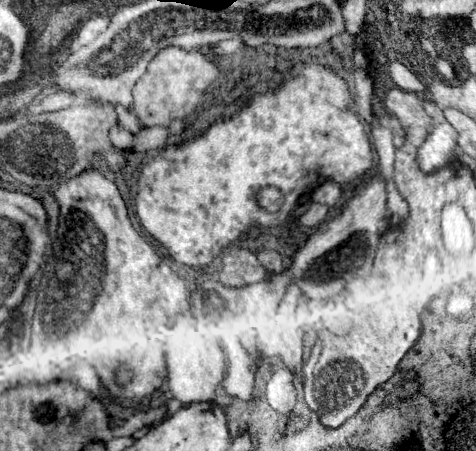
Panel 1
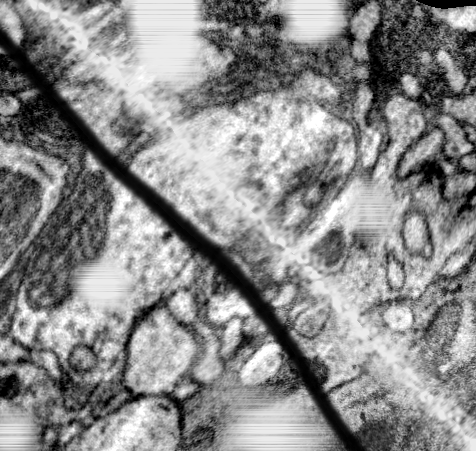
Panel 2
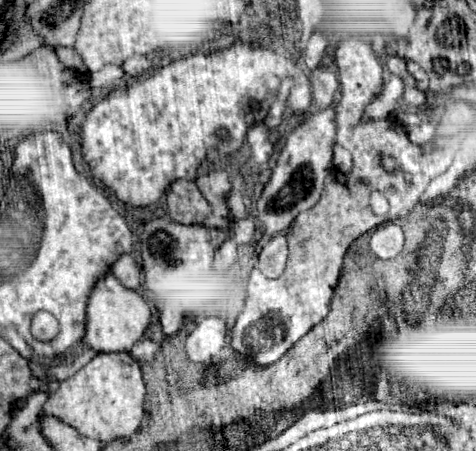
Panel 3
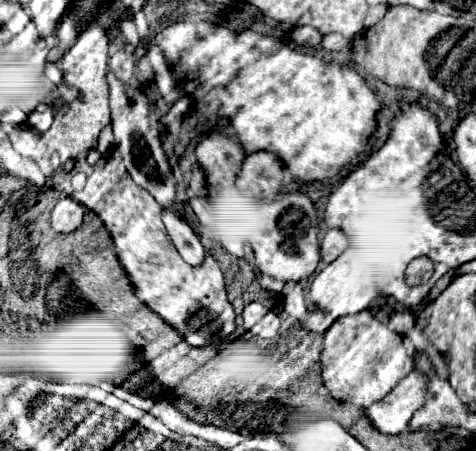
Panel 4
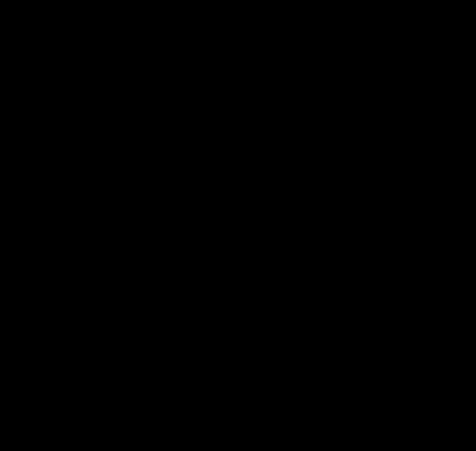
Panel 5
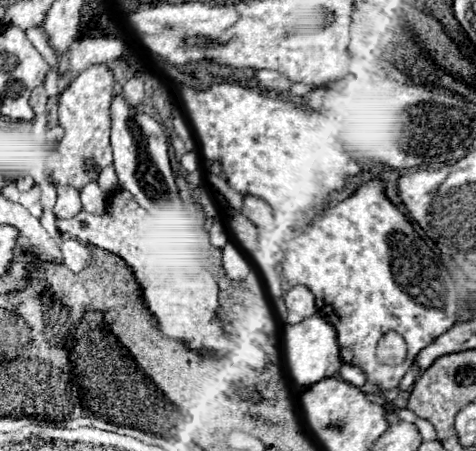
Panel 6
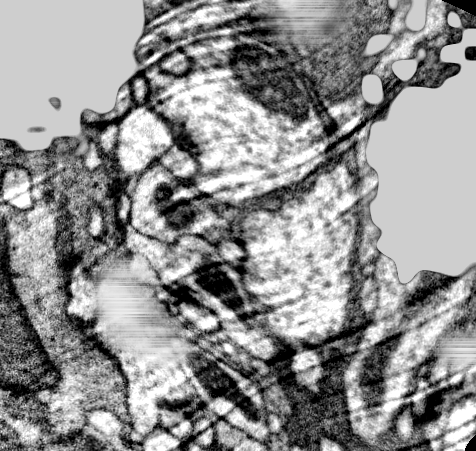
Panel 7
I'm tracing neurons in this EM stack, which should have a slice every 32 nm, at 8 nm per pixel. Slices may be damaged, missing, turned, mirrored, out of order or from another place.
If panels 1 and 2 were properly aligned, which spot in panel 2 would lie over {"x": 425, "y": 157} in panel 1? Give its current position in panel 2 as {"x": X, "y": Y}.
{"x": 402, "y": 163}

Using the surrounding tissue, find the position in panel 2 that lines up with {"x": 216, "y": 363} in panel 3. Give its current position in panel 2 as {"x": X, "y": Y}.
{"x": 274, "y": 382}

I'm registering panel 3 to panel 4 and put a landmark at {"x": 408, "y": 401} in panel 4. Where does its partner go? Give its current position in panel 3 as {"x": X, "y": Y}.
{"x": 53, "y": 434}

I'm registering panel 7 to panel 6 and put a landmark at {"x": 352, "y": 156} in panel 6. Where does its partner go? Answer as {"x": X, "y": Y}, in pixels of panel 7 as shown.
{"x": 350, "y": 180}

